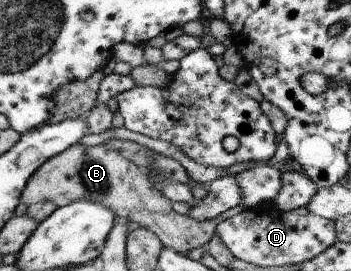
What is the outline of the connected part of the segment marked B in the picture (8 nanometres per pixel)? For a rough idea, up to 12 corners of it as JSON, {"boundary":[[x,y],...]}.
{"boundary":[[74,144],[26,181],[18,203],[104,205],[186,255],[218,217],[176,213],[104,144]]}

